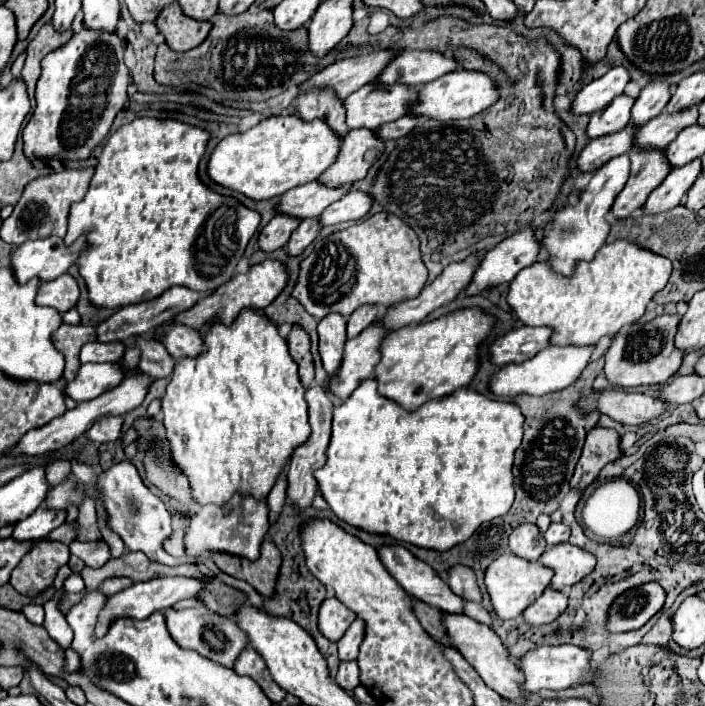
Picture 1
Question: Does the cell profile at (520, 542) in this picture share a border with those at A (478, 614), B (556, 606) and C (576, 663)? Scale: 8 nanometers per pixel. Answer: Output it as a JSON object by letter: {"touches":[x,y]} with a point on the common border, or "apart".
{"A":"apart","B":"apart","C":"apart"}

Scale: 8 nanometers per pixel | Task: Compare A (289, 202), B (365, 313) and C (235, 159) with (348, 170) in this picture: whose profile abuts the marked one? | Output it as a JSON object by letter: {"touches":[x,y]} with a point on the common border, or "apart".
{"A":{"touches":[331,186]},"B":"apart","C":{"touches":[332,161]}}

